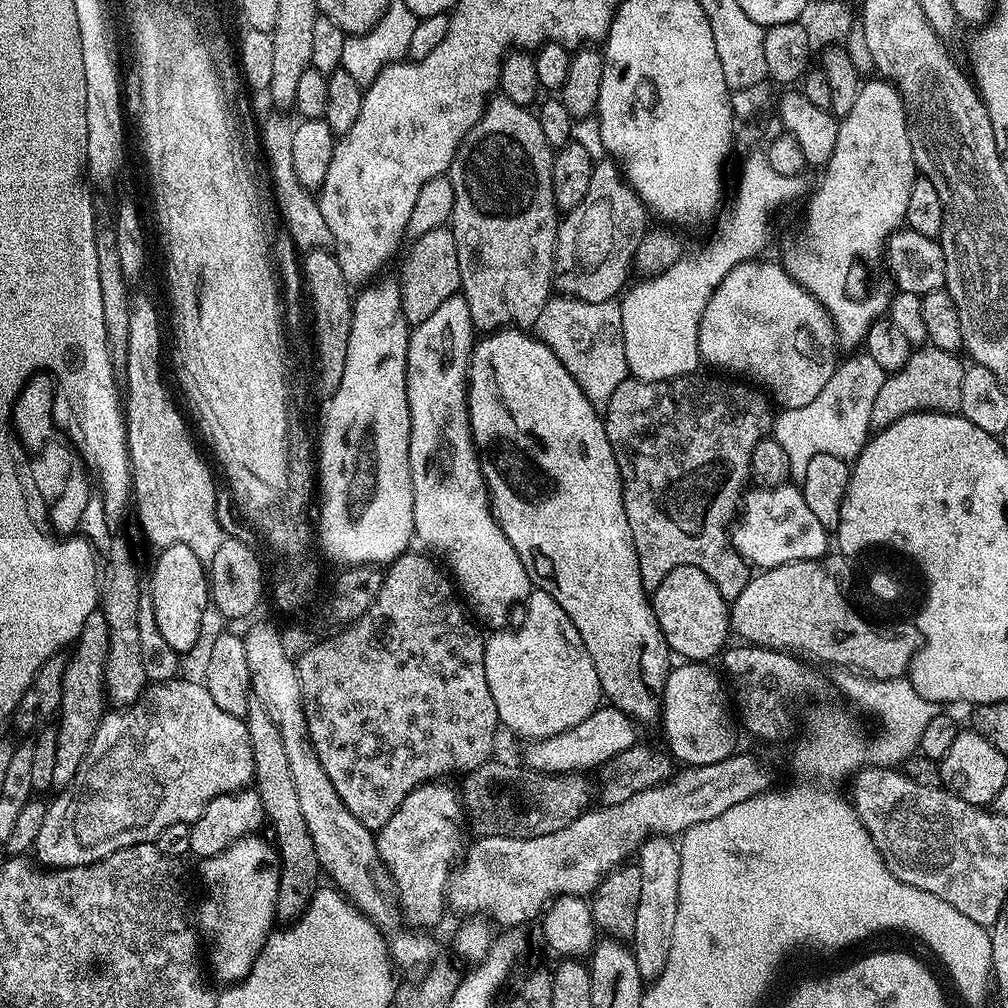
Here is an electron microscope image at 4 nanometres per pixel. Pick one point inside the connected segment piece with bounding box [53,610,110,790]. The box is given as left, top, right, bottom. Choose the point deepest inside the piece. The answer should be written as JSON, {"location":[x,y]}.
{"location":[83,697]}

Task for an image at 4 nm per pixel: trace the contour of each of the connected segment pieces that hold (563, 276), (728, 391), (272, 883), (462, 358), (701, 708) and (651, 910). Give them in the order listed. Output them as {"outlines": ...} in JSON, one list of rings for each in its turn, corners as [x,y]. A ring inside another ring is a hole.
{"outlines":[[[[612,162],[597,163],[586,198],[559,221],[556,230],[556,261],[552,263],[555,291],[586,302],[616,300],[629,283],[638,242],[650,228],[648,220],[648,209],[619,167]]],[[[689,374],[687,376],[676,376],[672,380],[638,380],[629,378],[614,390],[608,405],[603,408],[604,429],[606,438],[610,438],[610,450],[614,450],[614,458],[618,462],[618,470],[624,487],[624,505],[626,506],[626,518],[630,522],[630,534],[634,542],[634,550],[638,554],[638,570],[644,583],[645,589],[657,588],[678,566],[698,566],[704,569],[704,573],[718,586],[722,598],[726,601],[733,601],[746,590],[749,580],[754,572],[748,560],[740,554],[739,548],[733,543],[730,529],[738,516],[738,509],[742,504],[742,497],[750,484],[752,471],[750,470],[750,458],[754,454],[754,446],[758,446],[760,440],[765,439],[774,428],[774,404],[761,389],[748,382],[737,382],[732,378],[720,378],[715,380],[712,376],[700,376],[701,374]]],[[[251,834],[243,836],[241,840],[235,840],[230,847],[222,850],[218,854],[207,857],[203,861],[204,864],[200,868],[200,876],[204,879],[204,892],[208,897],[200,904],[200,909],[194,912],[194,924],[197,929],[202,933],[202,940],[208,943],[208,956],[206,952],[206,960],[212,963],[212,972],[220,980],[225,980],[225,985],[231,986],[239,981],[245,980],[250,974],[250,970],[254,966],[254,962],[258,958],[258,954],[262,950],[262,946],[268,941],[268,937],[274,928],[274,921],[276,920],[276,899],[278,898],[278,886],[280,885],[280,865],[278,863],[278,852],[271,843],[267,844],[264,840],[259,840],[259,835]]],[[[457,294],[451,296],[450,298],[446,298],[446,302],[442,302],[442,306],[438,306],[438,310],[434,310],[434,314],[430,314],[430,318],[426,318],[426,322],[422,322],[421,324],[415,325],[411,329],[410,335],[408,337],[408,361],[406,362],[406,394],[408,395],[408,405],[410,406],[410,478],[412,479],[412,493],[414,494],[414,526],[416,527],[414,536],[417,541],[421,540],[424,544],[429,544],[430,547],[433,548],[431,551],[450,569],[452,567],[451,575],[454,577],[455,583],[458,585],[459,591],[463,594],[465,603],[471,608],[471,611],[475,613],[477,617],[478,615],[481,616],[482,619],[485,620],[486,623],[489,624],[489,629],[492,630],[500,630],[505,627],[504,624],[508,620],[508,616],[512,610],[512,606],[520,601],[524,602],[527,601],[529,593],[532,591],[532,579],[531,575],[528,571],[525,570],[525,566],[522,563],[521,559],[519,558],[516,549],[512,544],[510,544],[509,540],[504,534],[503,529],[501,529],[500,524],[496,521],[494,513],[492,513],[491,508],[491,496],[488,493],[488,485],[484,478],[484,472],[482,470],[481,465],[481,457],[478,455],[478,449],[474,443],[474,439],[472,436],[472,426],[468,421],[468,366],[472,358],[472,349],[474,347],[474,329],[472,327],[472,319],[470,318],[470,306],[466,303],[463,298],[463,295]]],[[[703,661],[680,664],[669,671],[662,693],[661,715],[668,740],[667,749],[677,761],[682,760],[680,762],[689,767],[724,761],[737,749],[736,728],[725,683],[723,686],[719,676],[710,668],[712,666]]],[[[653,836],[640,847],[638,863],[642,874],[642,898],[638,898],[638,918],[634,918],[634,934],[630,947],[638,962],[638,974],[645,982],[651,982],[659,978],[662,970],[666,970],[674,938],[680,873],[680,849],[677,841],[667,836]]]]}

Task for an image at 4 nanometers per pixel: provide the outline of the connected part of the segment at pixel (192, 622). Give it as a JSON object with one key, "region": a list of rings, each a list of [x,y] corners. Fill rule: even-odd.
{"region":[[[170,546],[159,549],[160,557],[152,568],[150,595],[154,614],[158,618],[158,630],[174,650],[187,654],[200,640],[200,627],[204,624],[204,607],[210,604],[210,585],[206,565],[187,546]]]}

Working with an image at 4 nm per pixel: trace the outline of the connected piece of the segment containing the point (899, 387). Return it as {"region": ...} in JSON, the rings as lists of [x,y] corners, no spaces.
{"region":[[[917,347],[902,370],[885,375],[882,390],[878,390],[878,398],[874,398],[874,407],[870,409],[870,429],[889,428],[898,422],[898,418],[906,418],[915,412],[959,413],[962,374],[966,367],[960,358],[957,353],[941,348]]]}

